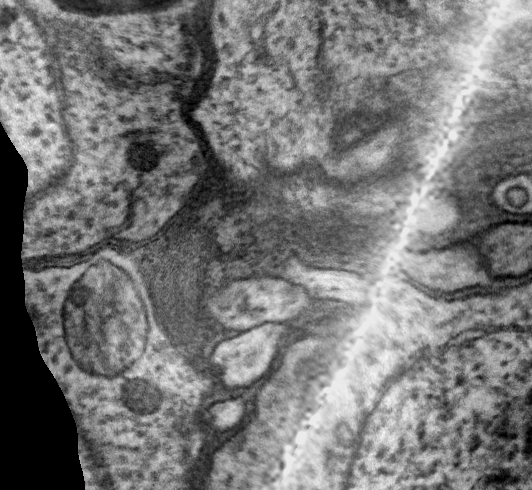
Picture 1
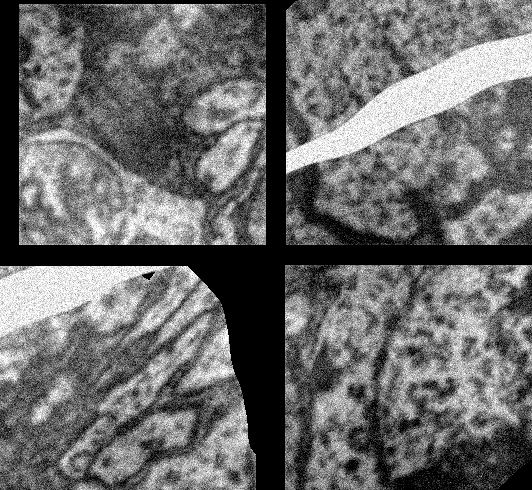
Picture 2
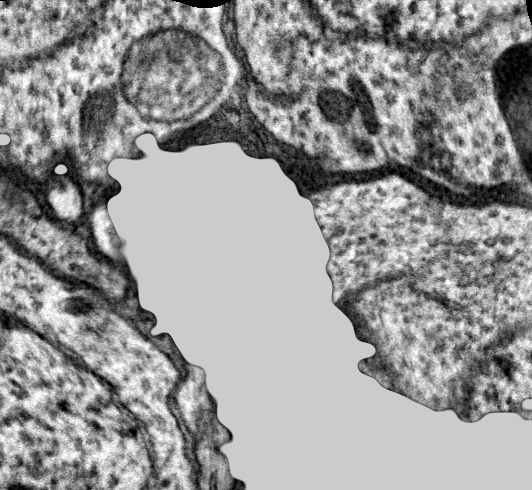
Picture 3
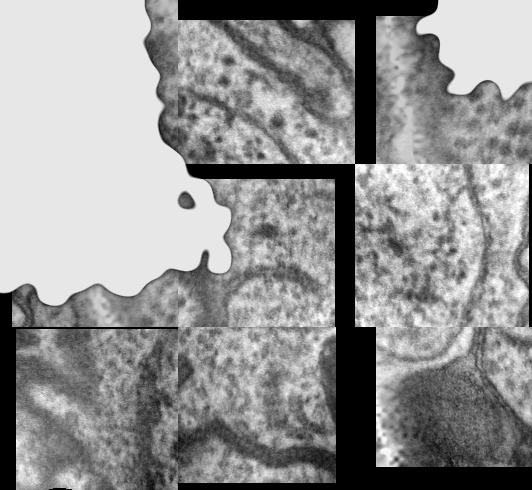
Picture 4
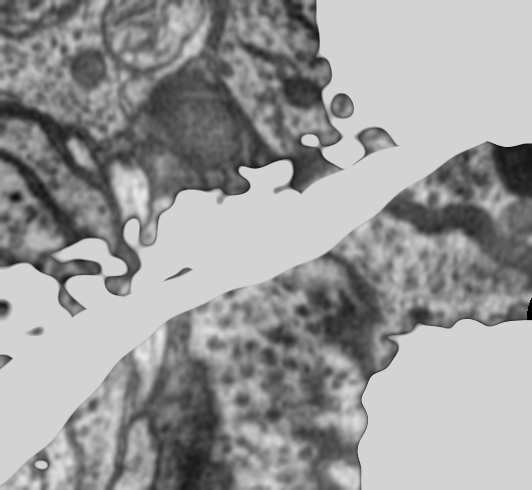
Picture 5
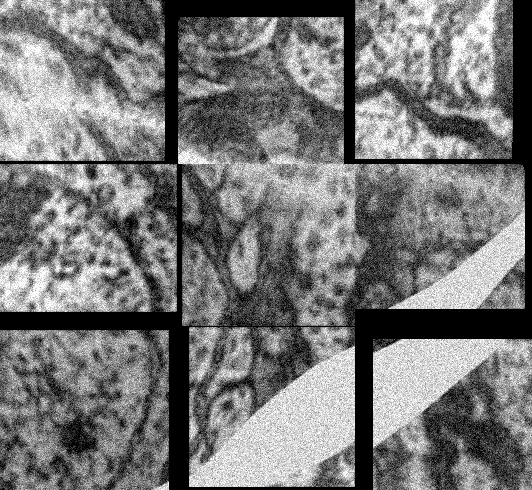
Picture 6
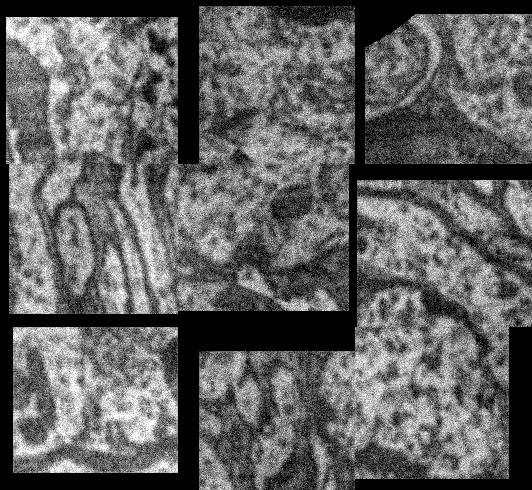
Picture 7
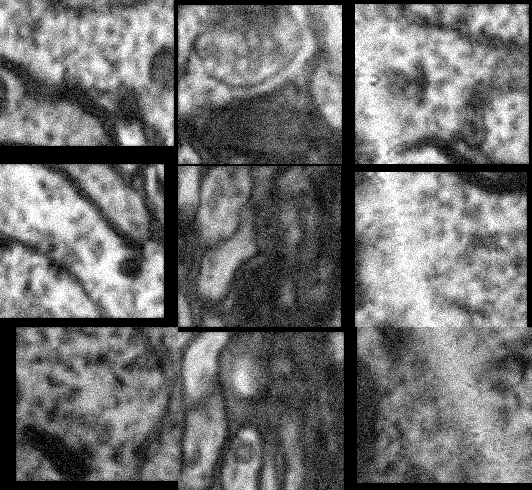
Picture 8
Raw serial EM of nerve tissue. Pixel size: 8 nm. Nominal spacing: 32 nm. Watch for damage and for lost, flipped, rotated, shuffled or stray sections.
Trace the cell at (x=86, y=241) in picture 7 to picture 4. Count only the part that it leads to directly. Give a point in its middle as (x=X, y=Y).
(x=55, y=321)

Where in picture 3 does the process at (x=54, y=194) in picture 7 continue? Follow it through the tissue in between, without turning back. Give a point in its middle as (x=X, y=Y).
(x=194, y=399)

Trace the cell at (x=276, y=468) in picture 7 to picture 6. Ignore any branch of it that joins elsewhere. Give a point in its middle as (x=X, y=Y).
(x=244, y=262)

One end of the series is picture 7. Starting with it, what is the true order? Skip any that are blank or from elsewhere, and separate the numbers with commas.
7, 3, 8, 1, 2, 6, 4, 5

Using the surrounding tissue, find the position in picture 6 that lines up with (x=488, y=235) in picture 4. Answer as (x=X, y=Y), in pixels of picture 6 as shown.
(x=155, y=376)

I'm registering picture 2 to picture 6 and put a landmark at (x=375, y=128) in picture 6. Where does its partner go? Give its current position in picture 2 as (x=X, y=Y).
(x=364, y=192)

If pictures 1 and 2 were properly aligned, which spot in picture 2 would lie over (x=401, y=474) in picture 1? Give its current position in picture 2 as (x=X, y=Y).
(x=433, y=429)

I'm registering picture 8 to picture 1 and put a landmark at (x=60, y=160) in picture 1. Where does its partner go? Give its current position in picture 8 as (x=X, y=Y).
(x=415, y=10)

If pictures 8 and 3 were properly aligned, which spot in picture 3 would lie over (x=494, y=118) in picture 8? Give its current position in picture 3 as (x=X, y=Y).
(x=454, y=138)

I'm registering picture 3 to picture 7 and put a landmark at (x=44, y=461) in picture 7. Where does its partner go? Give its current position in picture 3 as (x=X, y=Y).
(x=372, y=174)

